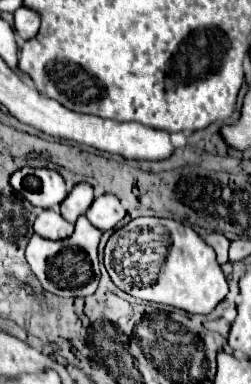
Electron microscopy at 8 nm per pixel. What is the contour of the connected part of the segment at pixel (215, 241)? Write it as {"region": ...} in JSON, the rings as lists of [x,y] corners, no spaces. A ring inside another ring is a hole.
{"region":[[[214,232],[214,234],[208,234],[204,240],[206,240],[206,244],[208,244],[208,246],[212,246],[212,248],[214,248],[218,264],[224,264],[224,262],[228,262],[228,246],[230,246],[228,238],[224,238],[222,234]]]}

